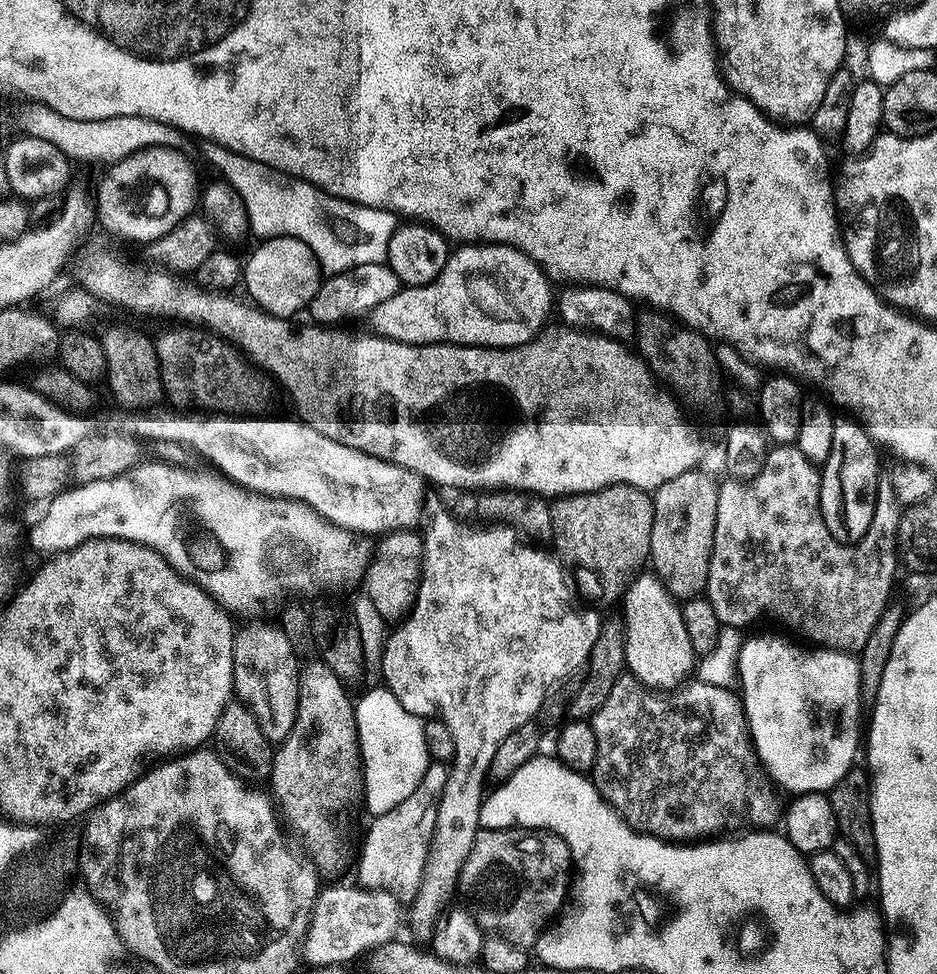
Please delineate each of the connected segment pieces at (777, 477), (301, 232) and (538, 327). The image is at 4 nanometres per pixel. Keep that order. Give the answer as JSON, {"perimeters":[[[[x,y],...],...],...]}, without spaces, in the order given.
{"perimeters":[[[[795,443],[776,444],[769,447],[758,474],[749,480],[728,478],[720,484],[706,595],[721,625],[744,630],[747,624],[769,616],[781,620],[797,632],[797,637],[805,636],[800,638],[813,645],[858,654],[870,634],[874,634],[878,618],[882,618],[885,606],[894,596],[892,583],[896,580],[902,505],[893,481],[881,479],[874,510],[876,520],[860,541],[844,544],[836,540],[822,516],[820,473],[821,469]]],[[[260,166],[255,171],[257,178],[260,179],[256,184],[256,208],[254,204],[254,232],[256,228],[257,237],[296,236],[304,238],[307,237],[307,232],[320,232],[318,259],[321,269],[328,274],[345,272],[354,266],[383,264],[387,261],[390,238],[398,226],[397,213],[387,208],[371,208],[365,204],[343,200],[332,196],[329,192],[323,192],[320,188],[315,188],[313,184],[308,184],[305,180],[285,176],[284,173],[275,172],[272,168]]],[[[464,242],[457,248],[460,249],[457,252],[455,249],[449,255],[446,266],[442,266],[442,274],[438,274],[438,278],[434,278],[422,286],[414,286],[413,288],[407,286],[401,287],[400,292],[394,294],[394,298],[388,299],[387,302],[382,302],[382,306],[378,306],[370,313],[371,319],[376,319],[376,325],[374,325],[376,335],[385,336],[391,340],[406,342],[407,344],[465,344],[471,348],[516,348],[520,344],[529,344],[541,332],[545,331],[546,325],[549,323],[549,321],[547,322],[548,315],[551,312],[553,315],[554,312],[554,288],[552,292],[553,281],[536,261],[531,260],[522,250],[512,248],[508,244]]]]}

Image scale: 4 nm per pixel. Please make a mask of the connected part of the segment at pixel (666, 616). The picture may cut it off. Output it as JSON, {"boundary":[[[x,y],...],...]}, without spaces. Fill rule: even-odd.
{"boundary":[[[644,570],[633,580],[622,597],[624,604],[624,662],[629,673],[639,677],[644,684],[657,690],[672,690],[689,679],[697,653],[690,646],[686,622],[682,622],[681,605],[668,591],[668,585],[651,571]]]}

